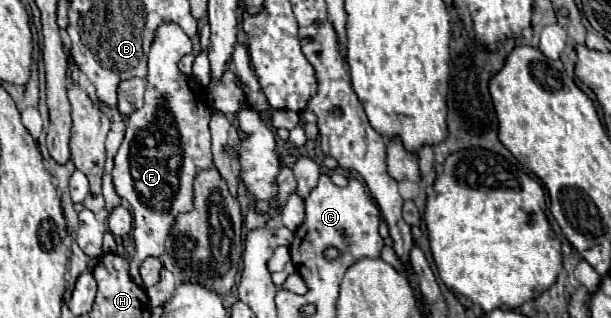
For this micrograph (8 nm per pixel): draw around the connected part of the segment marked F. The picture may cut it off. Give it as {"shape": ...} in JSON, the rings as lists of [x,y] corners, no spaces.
{"shape":[[[163,24],[157,30],[153,46],[149,50],[149,74],[145,88],[145,104],[129,116],[125,140],[115,154],[115,166],[111,170],[115,192],[129,202],[133,210],[133,240],[137,246],[137,254],[131,259],[129,273],[134,282],[144,288],[139,267],[145,258],[159,258],[165,252],[165,240],[175,224],[177,214],[193,210],[193,184],[199,172],[213,168],[213,152],[211,152],[211,106],[207,98],[207,90],[199,86],[193,76],[183,74],[177,68],[181,56],[191,52],[191,40],[181,32],[177,24]]]}

